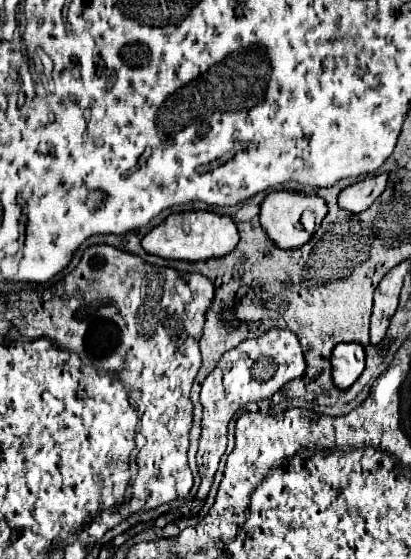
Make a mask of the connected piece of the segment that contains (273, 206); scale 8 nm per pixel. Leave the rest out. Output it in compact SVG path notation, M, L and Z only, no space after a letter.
M278 190L278 192L272 192L264 198L262 202L262 210L260 210L260 222L266 230L266 234L280 246L280 248L300 248L302 244L306 244L312 234L308 234L304 228L302 228L302 212L304 210L314 210L316 212L316 224L322 222L322 218L328 214L328 206L326 202L320 198L320 196L314 196L314 194L304 194L304 192L294 192L294 190Z

